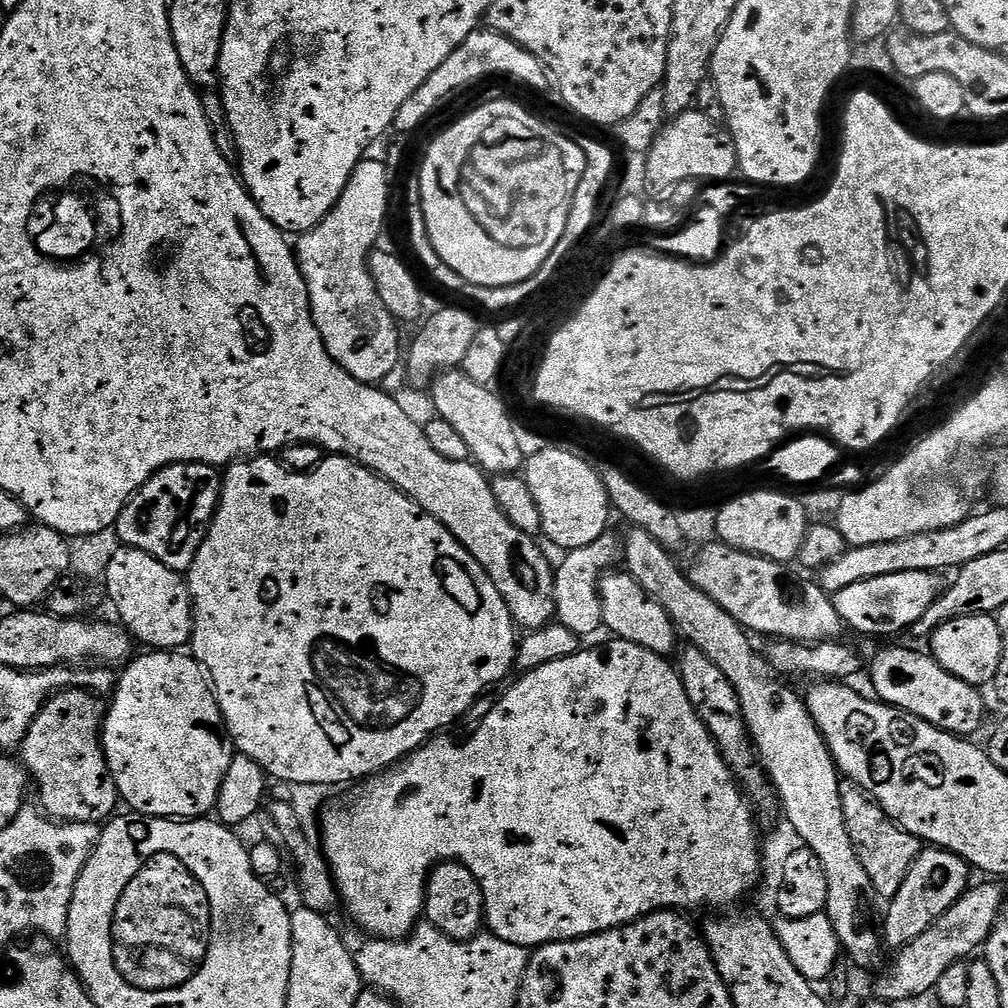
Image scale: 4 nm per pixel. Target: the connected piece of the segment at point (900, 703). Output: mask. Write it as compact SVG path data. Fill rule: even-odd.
M884 648L872 660L872 688L877 697L883 703L892 705L893 708L901 708L903 712L914 714L926 722L930 722L935 728L941 728L944 732L952 732L955 736L971 737L971 732L980 728L984 720L984 696L975 684L962 682L962 678L954 678L946 670L938 666L938 662L927 651L915 652L912 648Z

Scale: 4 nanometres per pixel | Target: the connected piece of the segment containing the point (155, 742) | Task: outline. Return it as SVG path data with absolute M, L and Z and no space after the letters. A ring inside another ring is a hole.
M148 650L145 656L137 655L127 661L124 673L119 673L111 693L112 705L107 705L102 716L102 743L104 746L104 757L108 759L108 769L116 783L116 791L119 799L128 803L131 811L139 812L142 816L162 816L175 818L177 820L194 820L204 818L215 809L216 799L220 794L220 786L226 776L226 770L232 765L233 749L226 735L224 727L224 716L216 701L216 695L212 692L212 685L201 664L195 656L184 650Z

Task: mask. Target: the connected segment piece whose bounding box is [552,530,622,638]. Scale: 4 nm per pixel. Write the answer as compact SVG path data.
M605 532L603 536L590 542L590 546L569 550L565 562L554 568L552 586L556 603L555 619L562 626L566 626L566 630L581 638L587 638L591 632L601 631L602 628L598 577L607 573L613 566L619 565L622 560L622 540L619 535L615 536L614 532Z

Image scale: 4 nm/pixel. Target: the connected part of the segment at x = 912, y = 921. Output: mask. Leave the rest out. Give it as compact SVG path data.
M925 847L910 866L898 894L887 901L884 928L882 924L883 943L887 947L889 944L892 950L899 950L914 942L918 934L930 930L935 920L942 918L942 914L946 914L946 910L950 910L950 906L954 906L954 902L958 902L958 898L968 891L968 872L970 866L962 857L945 848Z

